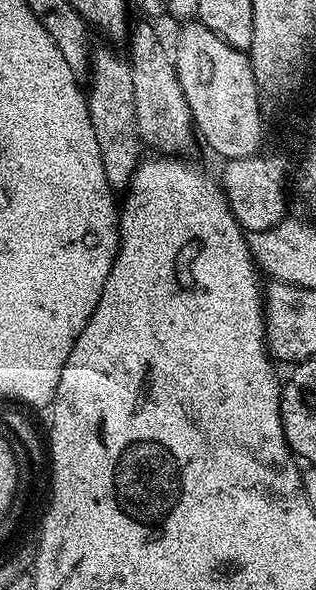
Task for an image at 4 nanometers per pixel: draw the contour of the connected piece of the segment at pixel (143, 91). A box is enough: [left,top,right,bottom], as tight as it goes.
[127,18,195,154]

